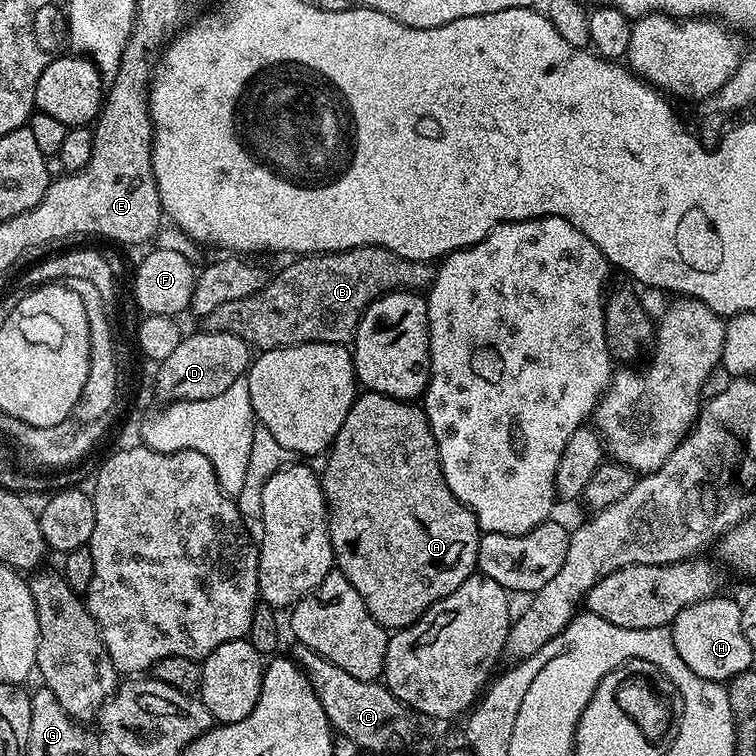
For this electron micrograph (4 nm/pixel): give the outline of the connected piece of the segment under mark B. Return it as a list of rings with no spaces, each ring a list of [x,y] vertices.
[[[365,246],[348,248],[345,252],[308,254],[296,258],[277,276],[273,275],[258,294],[238,302],[226,302],[218,310],[210,310],[202,324],[209,332],[229,332],[242,338],[253,349],[289,348],[292,344],[342,344],[351,345],[356,338],[356,328],[364,311],[387,292],[415,292],[427,289],[432,283],[434,268],[422,260],[402,258],[385,248]]]

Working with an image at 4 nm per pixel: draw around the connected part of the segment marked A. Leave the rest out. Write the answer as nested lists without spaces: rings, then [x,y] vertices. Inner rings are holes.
[[[361,391],[326,459],[320,485],[328,503],[328,533],[335,567],[362,594],[366,610],[383,628],[409,628],[434,602],[454,594],[466,578],[474,575],[482,535],[476,515],[446,486],[428,416],[419,403]]]

